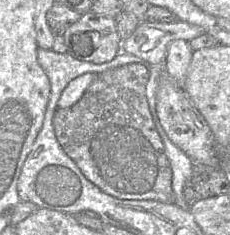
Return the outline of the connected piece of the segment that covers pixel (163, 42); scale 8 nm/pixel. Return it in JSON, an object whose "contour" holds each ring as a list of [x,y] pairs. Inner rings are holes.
{"contour":[[[179,20],[172,23],[141,21],[131,36],[123,40],[122,52],[138,56],[154,66],[163,66],[172,41],[183,39],[189,42],[204,33],[202,27]]]}

